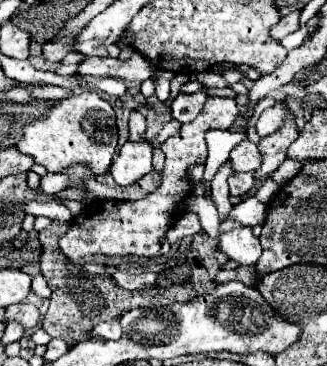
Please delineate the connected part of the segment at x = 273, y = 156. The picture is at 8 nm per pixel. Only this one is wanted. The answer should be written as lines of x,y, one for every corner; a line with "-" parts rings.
294,116
288,118
288,122
272,136
264,136
258,142
260,154
262,154
262,164
258,170
254,170
254,178
256,178
256,186
260,184
260,180
264,176
274,174
274,170
286,160
286,150
288,146
298,138
298,130
296,130
296,122

